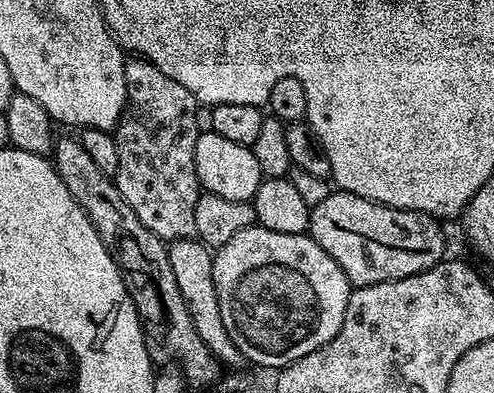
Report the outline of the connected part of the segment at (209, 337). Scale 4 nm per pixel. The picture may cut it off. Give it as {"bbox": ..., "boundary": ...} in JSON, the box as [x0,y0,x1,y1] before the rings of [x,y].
{"bbox":[168,238,243,367],"boundary":[[[196,238],[172,241],[168,250],[171,274],[175,274],[175,286],[179,286],[179,294],[183,294],[183,302],[187,306],[187,314],[191,314],[195,334],[203,338],[203,346],[207,346],[207,350],[211,350],[211,354],[222,365],[239,367],[243,364],[241,351],[237,349],[235,342],[231,342],[231,334],[227,334],[227,328],[223,326],[223,314],[219,314],[219,298],[215,294],[213,273],[214,253]]]}

